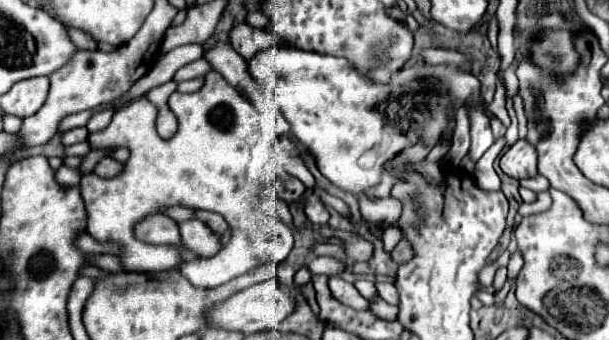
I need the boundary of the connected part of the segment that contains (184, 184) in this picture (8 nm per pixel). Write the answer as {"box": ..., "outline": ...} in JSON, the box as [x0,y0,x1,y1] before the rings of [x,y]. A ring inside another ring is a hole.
{"box":[81,72,293,290],"outline":[[[209,72],[205,76],[205,84],[201,90],[183,94],[173,92],[169,96],[169,108],[177,116],[179,130],[173,138],[165,140],[155,130],[157,106],[151,104],[145,96],[137,98],[123,108],[115,110],[111,124],[103,132],[89,134],[89,142],[93,148],[119,148],[125,146],[131,150],[129,160],[125,162],[123,172],[117,178],[83,178],[81,180],[81,194],[87,208],[87,232],[97,242],[115,242],[121,244],[121,252],[117,254],[125,270],[137,272],[153,272],[153,270],[167,270],[179,262],[179,252],[173,246],[151,246],[139,242],[133,236],[133,226],[145,218],[147,214],[159,212],[161,206],[187,206],[187,208],[203,208],[221,214],[229,226],[233,228],[233,244],[225,246],[223,252],[211,258],[197,258],[181,268],[187,280],[203,290],[211,290],[223,286],[225,282],[249,272],[251,268],[271,262],[279,264],[287,258],[293,246],[293,220],[289,211],[289,204],[279,198],[277,194],[277,180],[283,180],[283,174],[275,174],[275,151],[280,150],[283,135],[290,133],[291,126],[285,114],[279,110],[277,100],[265,88],[261,88],[261,96],[243,98],[219,72]]]}

